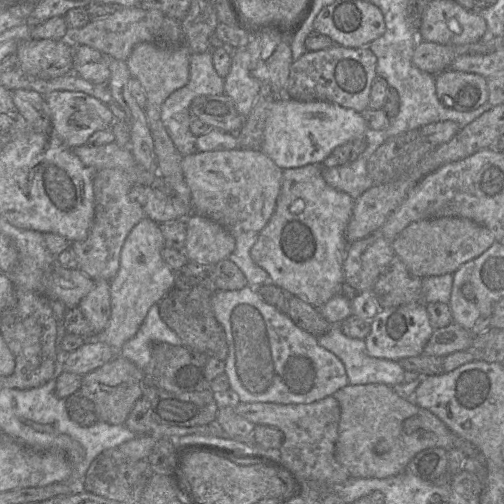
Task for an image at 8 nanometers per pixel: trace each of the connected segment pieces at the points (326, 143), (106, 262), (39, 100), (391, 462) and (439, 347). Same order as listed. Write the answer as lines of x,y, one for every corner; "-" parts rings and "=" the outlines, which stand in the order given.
277,97
264,126
260,150
281,169
321,165
338,146
370,135
362,114
328,101
300,101
=
101,169
94,173
93,193
95,214
92,227
83,241
70,243
78,269
91,279
111,281
120,267
120,253
132,228
145,216
143,208
129,196
133,184
118,169
=
16,89
11,91
11,95
16,115
22,116
33,131
50,133
50,111
41,94
32,90
=
385,384
347,385
337,390
332,396
340,405
340,422
335,458
350,473
352,478
384,479
396,476
407,469
408,463
419,452
429,448
443,448
446,451
458,449
481,464
481,479
485,469
485,457
469,441
452,432
430,411
416,405
413,400
401,398
393,387
=
452,322
433,331
422,354
444,358
454,352
468,351
474,337
462,326

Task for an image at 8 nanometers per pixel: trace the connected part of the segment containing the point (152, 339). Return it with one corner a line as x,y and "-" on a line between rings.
153,304
137,333
123,345
119,355
143,370
151,358
153,345
161,342
183,344
178,335
161,319
158,304

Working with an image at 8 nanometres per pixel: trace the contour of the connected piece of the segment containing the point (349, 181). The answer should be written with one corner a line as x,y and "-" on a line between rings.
367,148
354,161
331,168
322,167
322,176
331,187
357,199
374,183
367,172
371,149

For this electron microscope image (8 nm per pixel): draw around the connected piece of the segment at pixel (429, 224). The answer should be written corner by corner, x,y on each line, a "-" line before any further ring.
442,217
410,223
392,242
392,247
407,268
423,278
452,274
464,263
484,253
495,241
486,227
468,218

